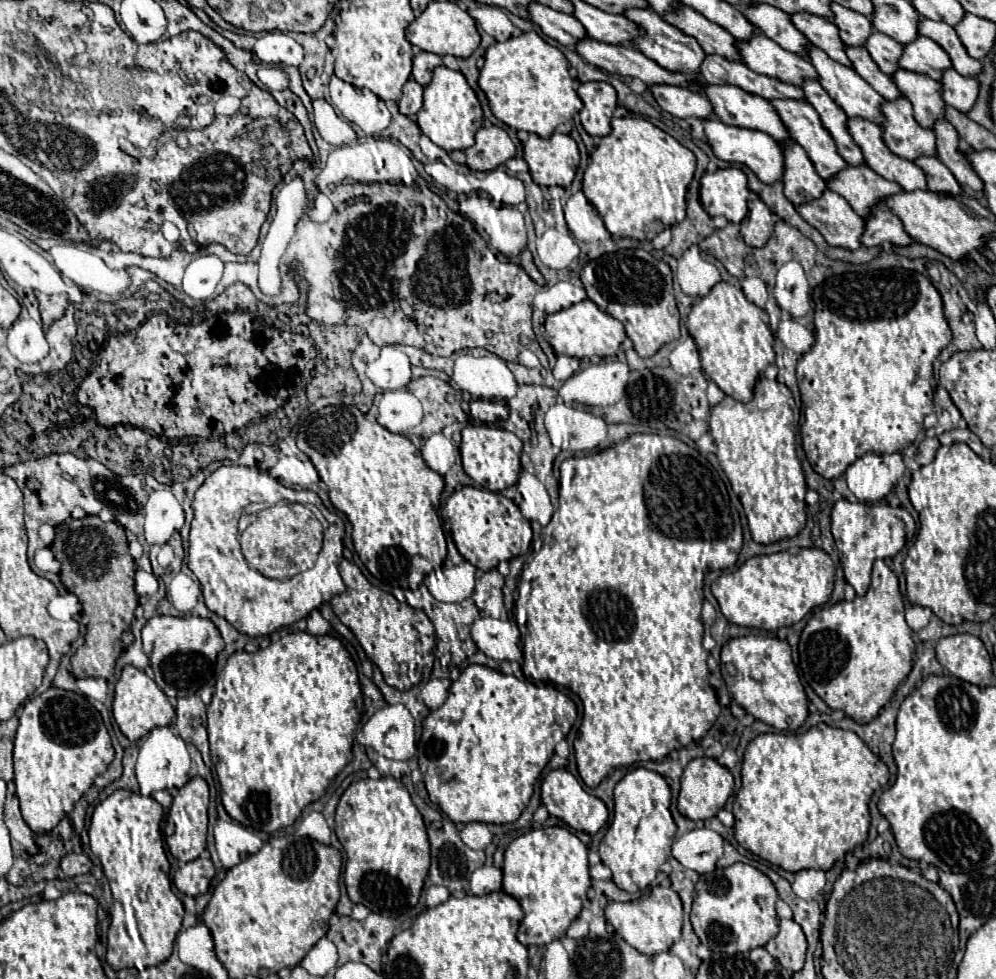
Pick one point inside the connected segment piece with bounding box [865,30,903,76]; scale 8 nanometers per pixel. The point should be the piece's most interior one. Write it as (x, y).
(884, 51)

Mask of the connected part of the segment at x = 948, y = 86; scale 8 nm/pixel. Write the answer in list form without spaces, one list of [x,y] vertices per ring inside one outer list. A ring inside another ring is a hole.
[[[947,68],[947,70],[943,70],[941,86],[943,86],[941,98],[945,100],[945,104],[949,104],[961,112],[967,112],[973,108],[973,104],[977,100],[977,92],[979,92],[979,84],[975,78],[961,76],[953,68]]]

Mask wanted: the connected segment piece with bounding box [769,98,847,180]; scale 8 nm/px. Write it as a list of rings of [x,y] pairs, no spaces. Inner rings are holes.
[[[791,98],[769,100],[769,104],[775,108],[789,136],[807,152],[809,160],[813,162],[817,174],[823,180],[827,180],[831,172],[839,172],[839,168],[847,164],[835,152],[835,144],[831,144],[831,136],[823,132],[823,126],[819,124],[819,116],[815,116],[811,104],[803,100],[791,100]]]

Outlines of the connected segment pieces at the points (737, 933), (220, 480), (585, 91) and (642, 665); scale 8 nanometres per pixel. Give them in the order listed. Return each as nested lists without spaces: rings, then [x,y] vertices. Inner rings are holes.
[[[737,862],[727,868],[717,868],[701,874],[695,886],[691,924],[701,944],[713,952],[747,952],[765,946],[777,932],[779,922],[775,914],[777,890],[773,882],[755,866]]]
[[[221,466],[195,492],[193,498],[193,522],[189,532],[189,568],[199,578],[203,586],[203,598],[211,612],[225,618],[239,632],[247,636],[263,636],[271,634],[281,626],[289,626],[307,618],[313,608],[329,602],[333,596],[345,592],[345,584],[339,574],[339,562],[343,560],[343,534],[345,524],[335,514],[329,512],[321,498],[311,490],[295,490],[287,488],[281,482],[273,480],[267,472],[245,466]],[[281,500],[299,502],[299,504],[315,504],[329,522],[329,530],[325,532],[323,548],[319,558],[311,570],[305,570],[293,578],[271,580],[249,568],[239,546],[239,530],[237,522],[245,506],[253,502],[271,502],[277,504]]]
[[[585,82],[577,90],[583,110],[581,124],[589,136],[607,136],[611,132],[611,116],[617,108],[617,92],[607,82]]]
[[[631,434],[625,442],[609,450],[565,460],[561,464],[559,478],[559,508],[553,516],[553,522],[543,530],[547,532],[545,548],[541,548],[524,566],[515,600],[514,614],[523,642],[522,672],[526,680],[565,686],[581,698],[585,710],[573,748],[579,776],[589,788],[595,788],[609,774],[609,770],[617,766],[631,766],[643,760],[661,760],[669,752],[681,750],[691,742],[701,740],[719,716],[721,708],[709,684],[709,652],[701,644],[703,585],[709,570],[727,568],[737,562],[743,546],[743,534],[735,532],[735,524],[729,512],[727,488],[707,458],[701,456],[697,448],[689,448],[677,438],[661,438],[657,434]]]

